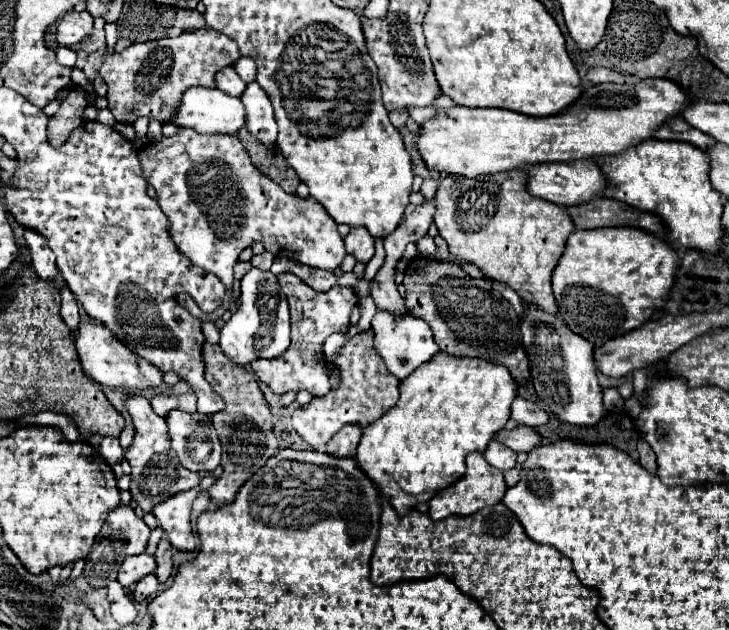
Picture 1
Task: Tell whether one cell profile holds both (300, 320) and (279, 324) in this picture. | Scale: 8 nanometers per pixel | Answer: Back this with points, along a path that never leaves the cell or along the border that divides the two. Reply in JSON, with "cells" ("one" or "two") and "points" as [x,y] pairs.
{"cells":"two","points":[[248,367],[254,361],[258,361],[258,359],[272,360],[282,356],[291,343],[289,303],[279,284],[278,275]]}

